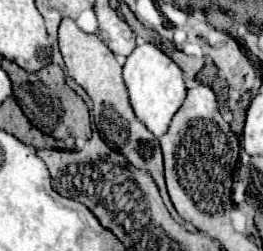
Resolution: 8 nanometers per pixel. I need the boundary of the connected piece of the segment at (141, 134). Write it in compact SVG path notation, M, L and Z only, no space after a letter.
M64 18L60 22L60 28L58 28L58 44L60 44L60 52L62 52L62 58L64 58L64 64L68 68L68 74L76 80L76 84L80 84L86 94L90 96L92 100L92 114L94 114L94 122L96 122L96 128L100 132L100 136L104 138L104 142L108 146L112 146L114 150L122 152L130 164L134 164L136 168L142 168L142 170L148 170L158 188L160 188L160 194L164 198L164 204L168 206L172 218L182 224L186 230L194 232L196 228L190 224L190 222L184 222L176 210L172 208L170 204L170 198L168 198L168 192L166 192L166 184L164 184L164 170L162 170L162 152L160 152L160 144L158 140L152 136L152 132L136 118L132 106L130 106L130 100L128 100L128 92L126 92L126 86L124 86L124 80L122 80L122 66L118 64L116 56L112 54L112 50L96 36L96 34L88 34L84 30L80 30L74 20L70 18Z

